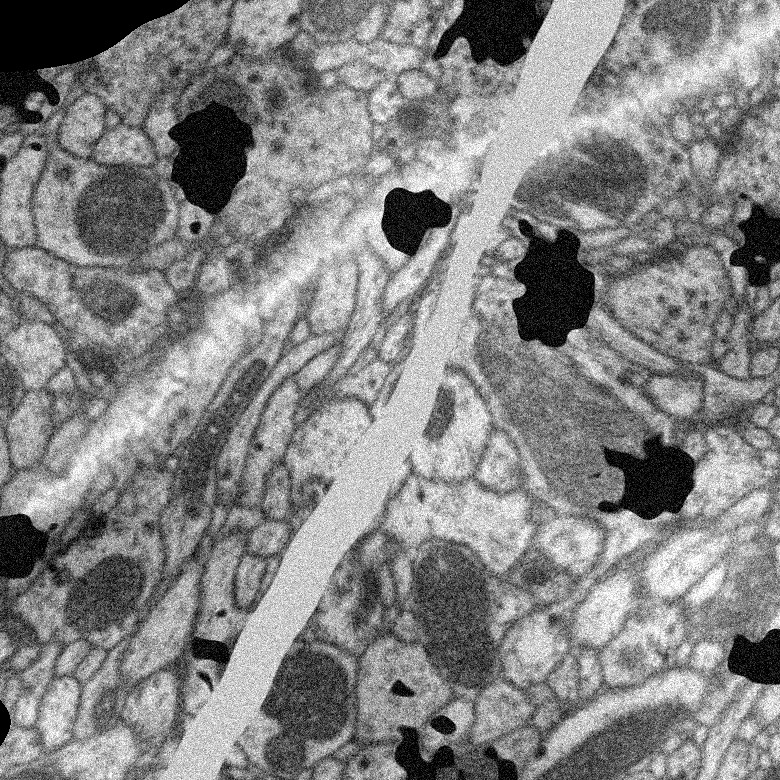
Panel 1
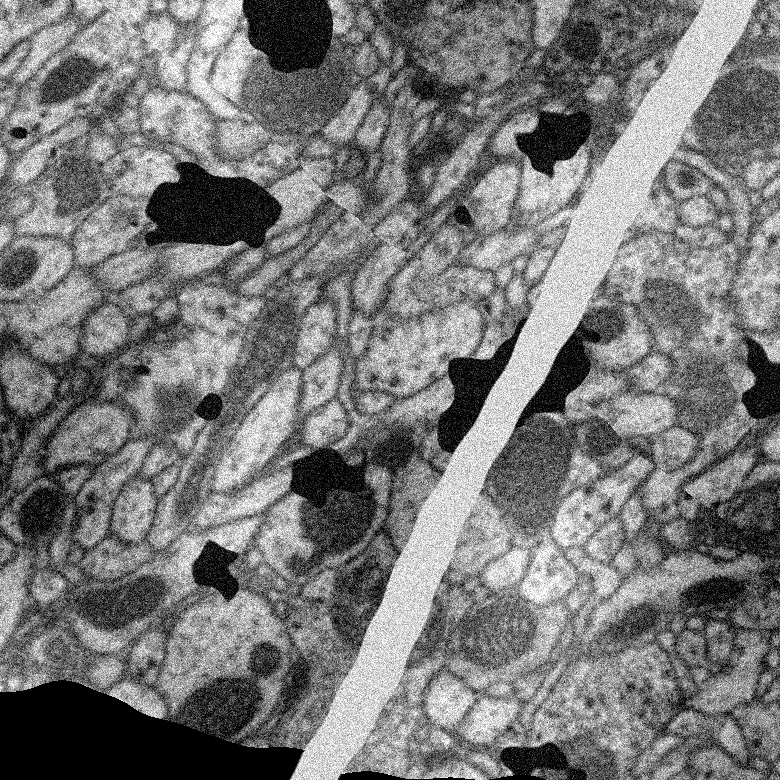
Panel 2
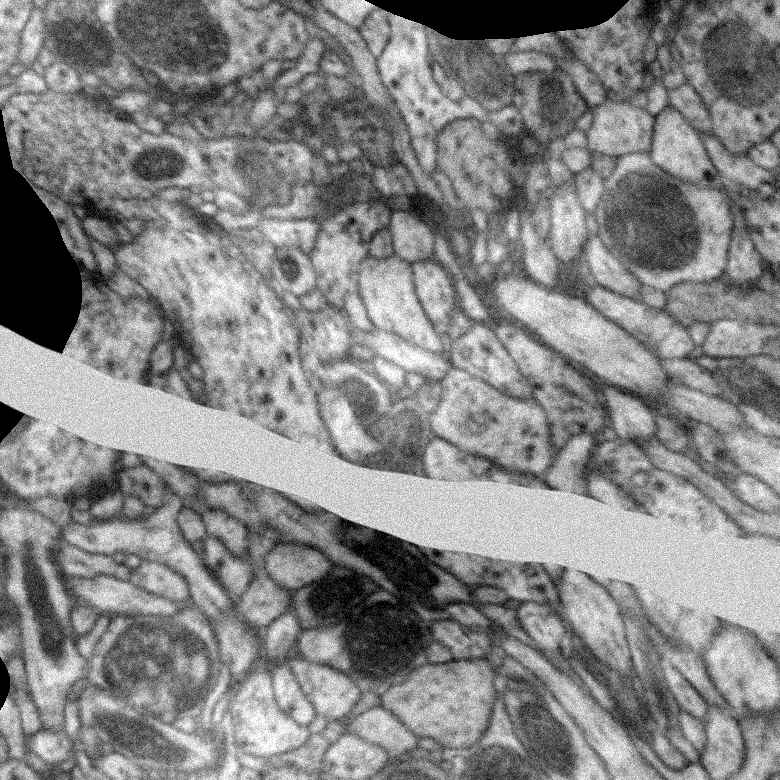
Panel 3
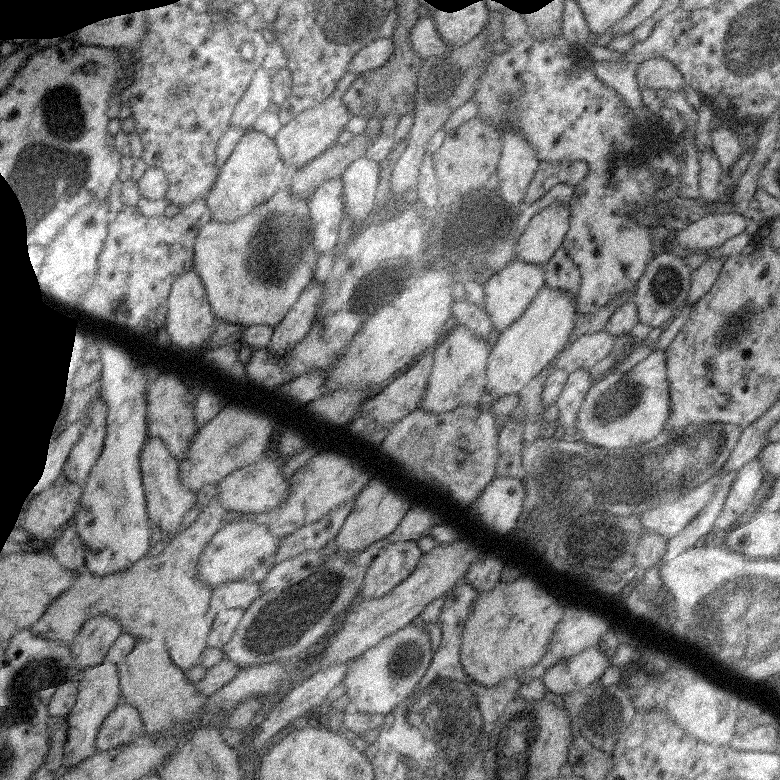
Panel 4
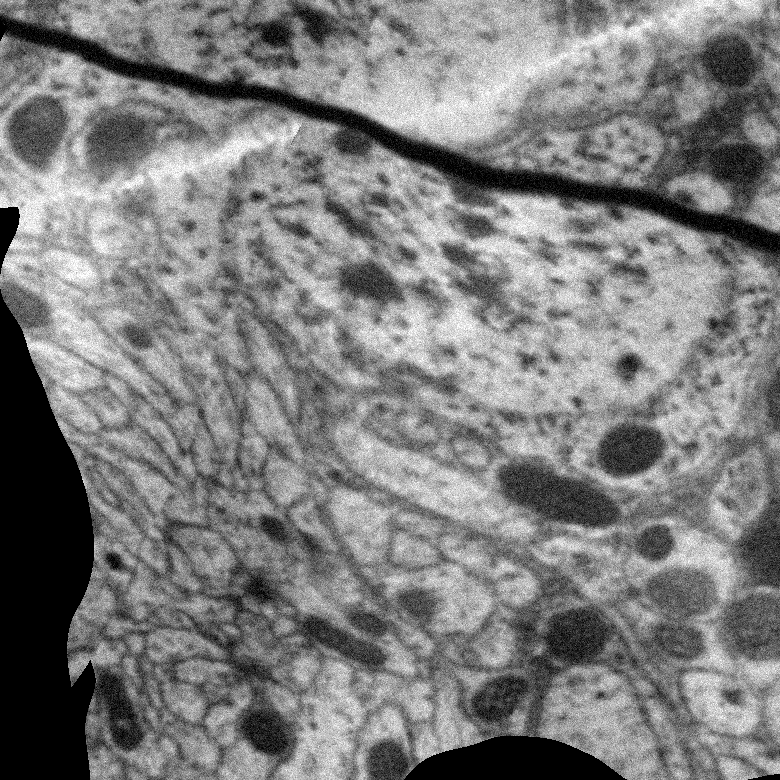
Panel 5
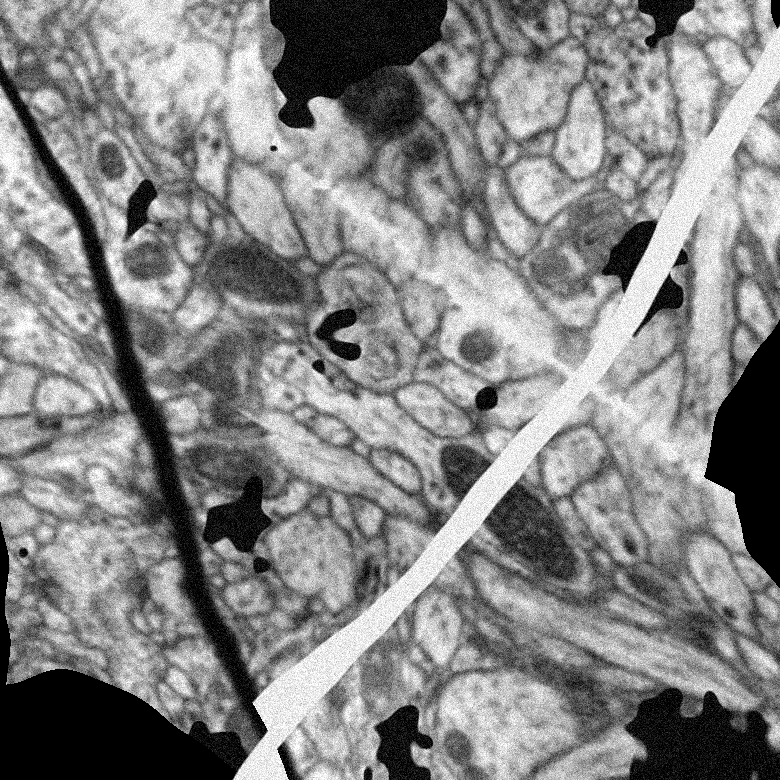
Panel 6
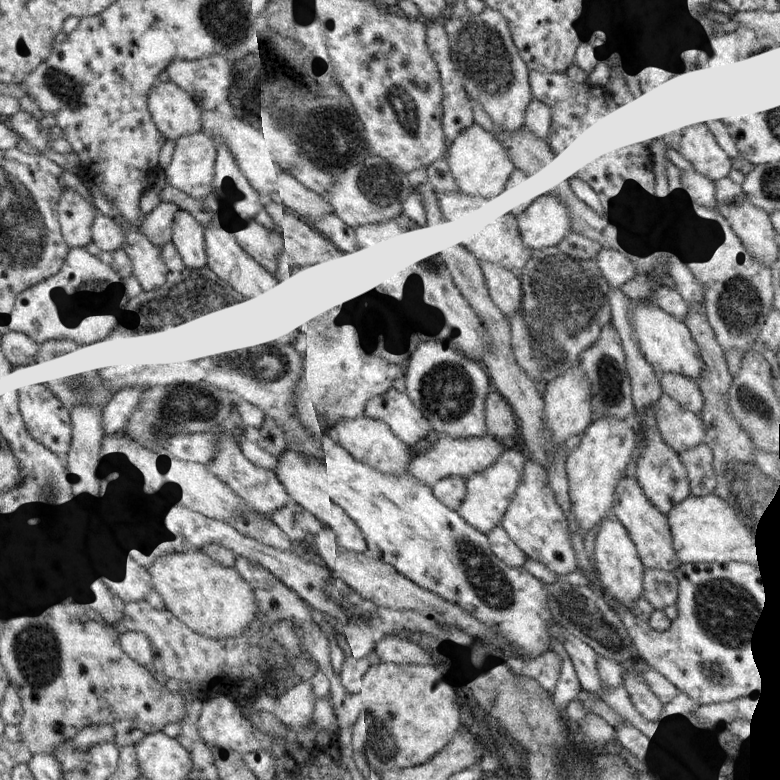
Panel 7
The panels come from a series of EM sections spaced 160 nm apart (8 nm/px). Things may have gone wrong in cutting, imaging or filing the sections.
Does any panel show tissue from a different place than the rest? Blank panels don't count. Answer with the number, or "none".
5

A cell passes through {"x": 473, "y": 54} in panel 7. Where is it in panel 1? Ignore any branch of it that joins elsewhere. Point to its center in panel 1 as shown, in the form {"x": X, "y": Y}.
{"x": 82, "y": 126}

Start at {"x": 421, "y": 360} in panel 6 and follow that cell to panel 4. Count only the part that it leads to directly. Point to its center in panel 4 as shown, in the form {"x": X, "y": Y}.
{"x": 324, "y": 483}

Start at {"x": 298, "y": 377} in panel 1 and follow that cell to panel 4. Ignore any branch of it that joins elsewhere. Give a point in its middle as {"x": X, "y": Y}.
{"x": 583, "y": 354}

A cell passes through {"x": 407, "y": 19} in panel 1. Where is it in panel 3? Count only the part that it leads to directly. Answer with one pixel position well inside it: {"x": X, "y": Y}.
{"x": 376, "y": 33}

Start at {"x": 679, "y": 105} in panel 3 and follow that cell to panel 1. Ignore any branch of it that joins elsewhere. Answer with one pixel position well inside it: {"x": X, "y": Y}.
{"x": 18, "y": 177}

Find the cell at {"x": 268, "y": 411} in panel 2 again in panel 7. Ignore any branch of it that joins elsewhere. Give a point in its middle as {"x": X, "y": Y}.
{"x": 369, "y": 441}

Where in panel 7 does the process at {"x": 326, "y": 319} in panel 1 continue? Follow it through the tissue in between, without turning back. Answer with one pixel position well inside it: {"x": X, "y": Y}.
{"x": 192, "y": 167}

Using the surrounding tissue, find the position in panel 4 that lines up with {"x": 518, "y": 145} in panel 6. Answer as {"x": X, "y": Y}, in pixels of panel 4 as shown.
{"x": 261, "y": 330}

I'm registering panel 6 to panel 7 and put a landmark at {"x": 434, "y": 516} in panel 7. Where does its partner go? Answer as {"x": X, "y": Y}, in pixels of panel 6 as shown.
{"x": 475, "y": 458}

